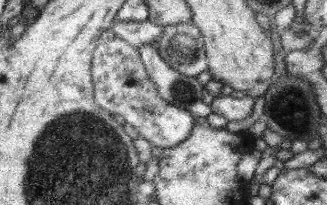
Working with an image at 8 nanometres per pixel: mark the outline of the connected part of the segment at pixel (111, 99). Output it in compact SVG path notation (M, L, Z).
M110 28L100 34L93 51L90 80L94 102L122 123L128 123L138 136L148 142L150 149L159 151L176 147L191 133L195 118L188 110L161 99L155 85L148 79L137 49L116 37Z

